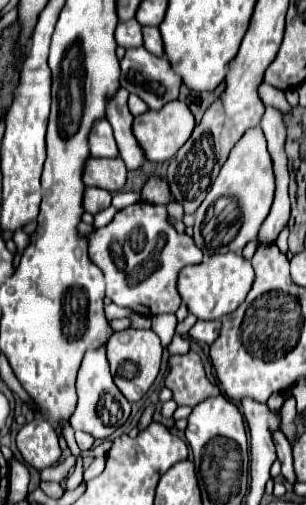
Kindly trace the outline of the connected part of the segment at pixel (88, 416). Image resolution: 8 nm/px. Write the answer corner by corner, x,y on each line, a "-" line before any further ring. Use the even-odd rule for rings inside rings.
89,349
83,357
83,363
81,363
81,369
79,369
79,375
77,375
77,395
79,395
79,403
77,403
77,409
71,417
71,427
75,431
83,431
83,433
89,433
91,437
95,437
97,441
105,441
109,439
117,425
121,426
126,420
128,420
131,414
131,403
123,396
123,394
115,387
113,383
113,375
109,371
109,363
107,363
107,357
105,357
105,349
-
103,395
112,395
116,400
119,401
123,415
118,420
117,425
107,425
103,423
101,415
99,415
99,401

